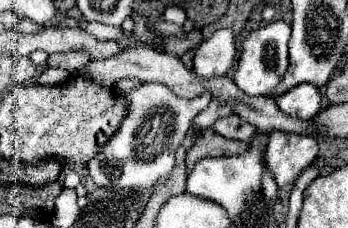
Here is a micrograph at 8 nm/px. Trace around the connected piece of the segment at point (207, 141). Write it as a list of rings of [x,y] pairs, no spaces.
[[[203,129],[197,135],[197,139],[191,145],[191,149],[187,151],[187,157],[185,157],[187,173],[203,157],[221,157],[221,155],[231,155],[231,153],[237,155],[237,153],[243,153],[243,149],[245,149],[245,145],[241,141],[225,139],[225,137],[217,135],[213,129]]]

